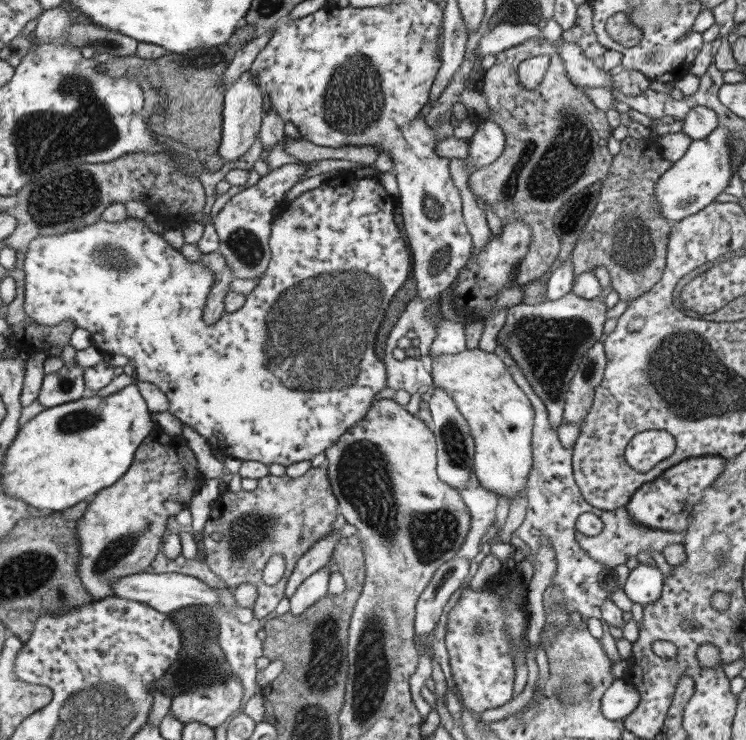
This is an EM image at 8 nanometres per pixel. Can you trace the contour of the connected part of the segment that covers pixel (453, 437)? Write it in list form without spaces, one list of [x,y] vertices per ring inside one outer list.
[[[435,387],[433,390],[428,410],[432,416],[428,428],[434,433],[437,446],[436,473],[442,482],[458,490],[464,490],[464,487],[468,485],[468,477],[473,474],[475,452],[474,437],[468,427],[468,421],[458,411],[458,405],[454,403],[450,393],[442,387]]]

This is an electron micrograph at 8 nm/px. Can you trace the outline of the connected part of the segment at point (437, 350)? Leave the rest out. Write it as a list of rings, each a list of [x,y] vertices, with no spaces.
[[[448,320],[438,324],[435,327],[438,333],[430,346],[430,356],[436,358],[436,356],[450,356],[464,352],[467,349],[465,326],[464,323]]]

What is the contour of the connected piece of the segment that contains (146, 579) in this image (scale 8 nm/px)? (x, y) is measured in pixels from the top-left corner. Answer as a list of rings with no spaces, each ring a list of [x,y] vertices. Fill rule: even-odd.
[[[134,573],[112,581],[111,590],[115,596],[148,604],[163,613],[172,613],[189,606],[216,607],[221,600],[214,589],[194,576],[184,574],[145,574]]]

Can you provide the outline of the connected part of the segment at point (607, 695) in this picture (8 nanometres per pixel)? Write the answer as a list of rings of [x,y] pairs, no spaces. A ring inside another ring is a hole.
[[[624,678],[616,679],[608,686],[602,696],[602,715],[613,721],[623,721],[638,704],[640,704],[640,691]]]

